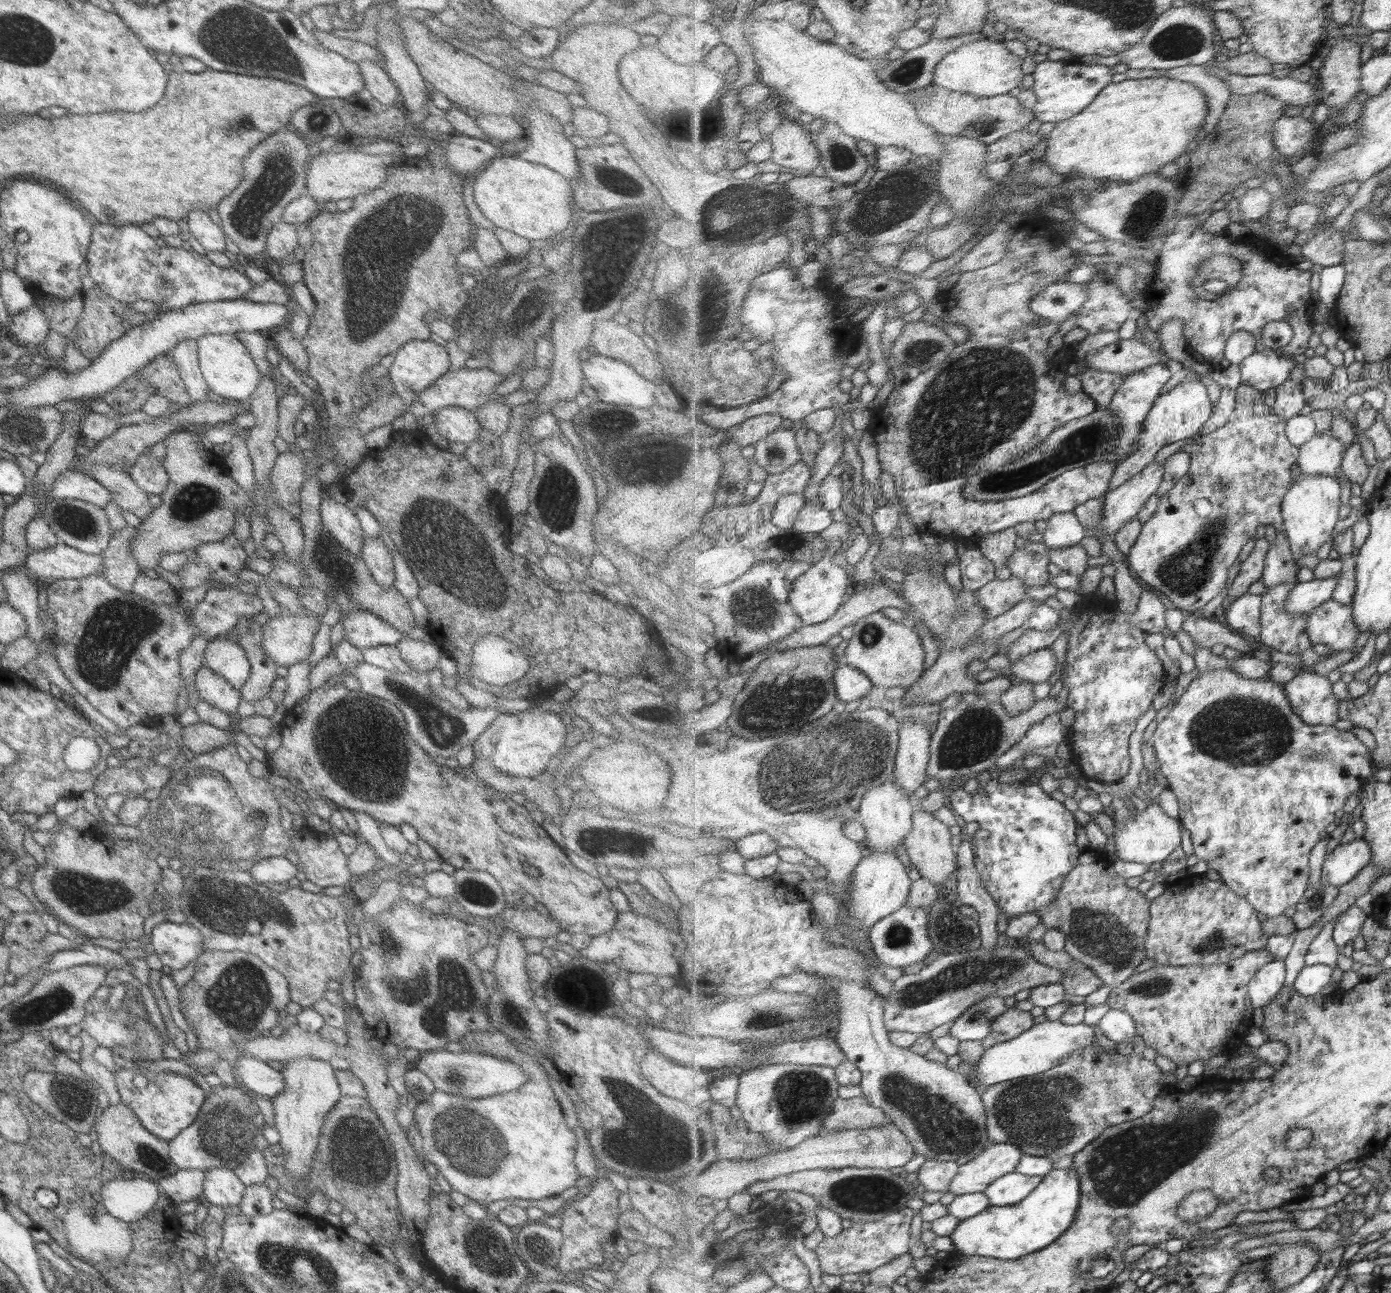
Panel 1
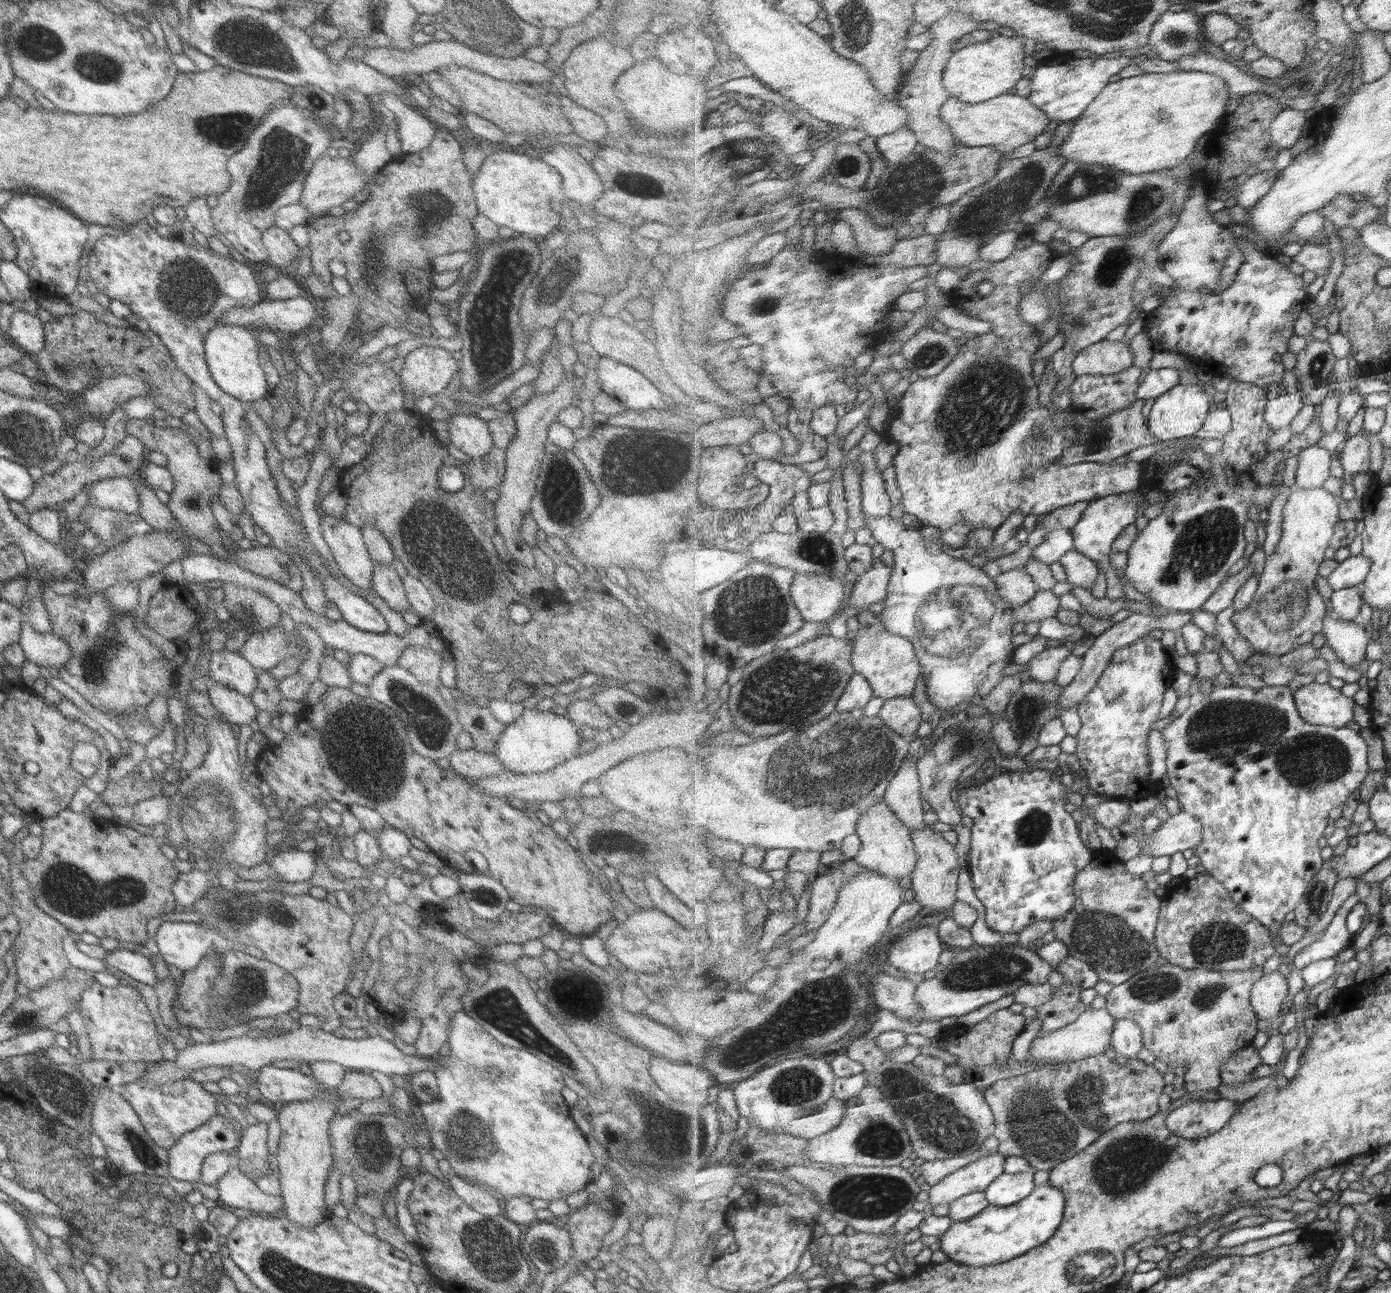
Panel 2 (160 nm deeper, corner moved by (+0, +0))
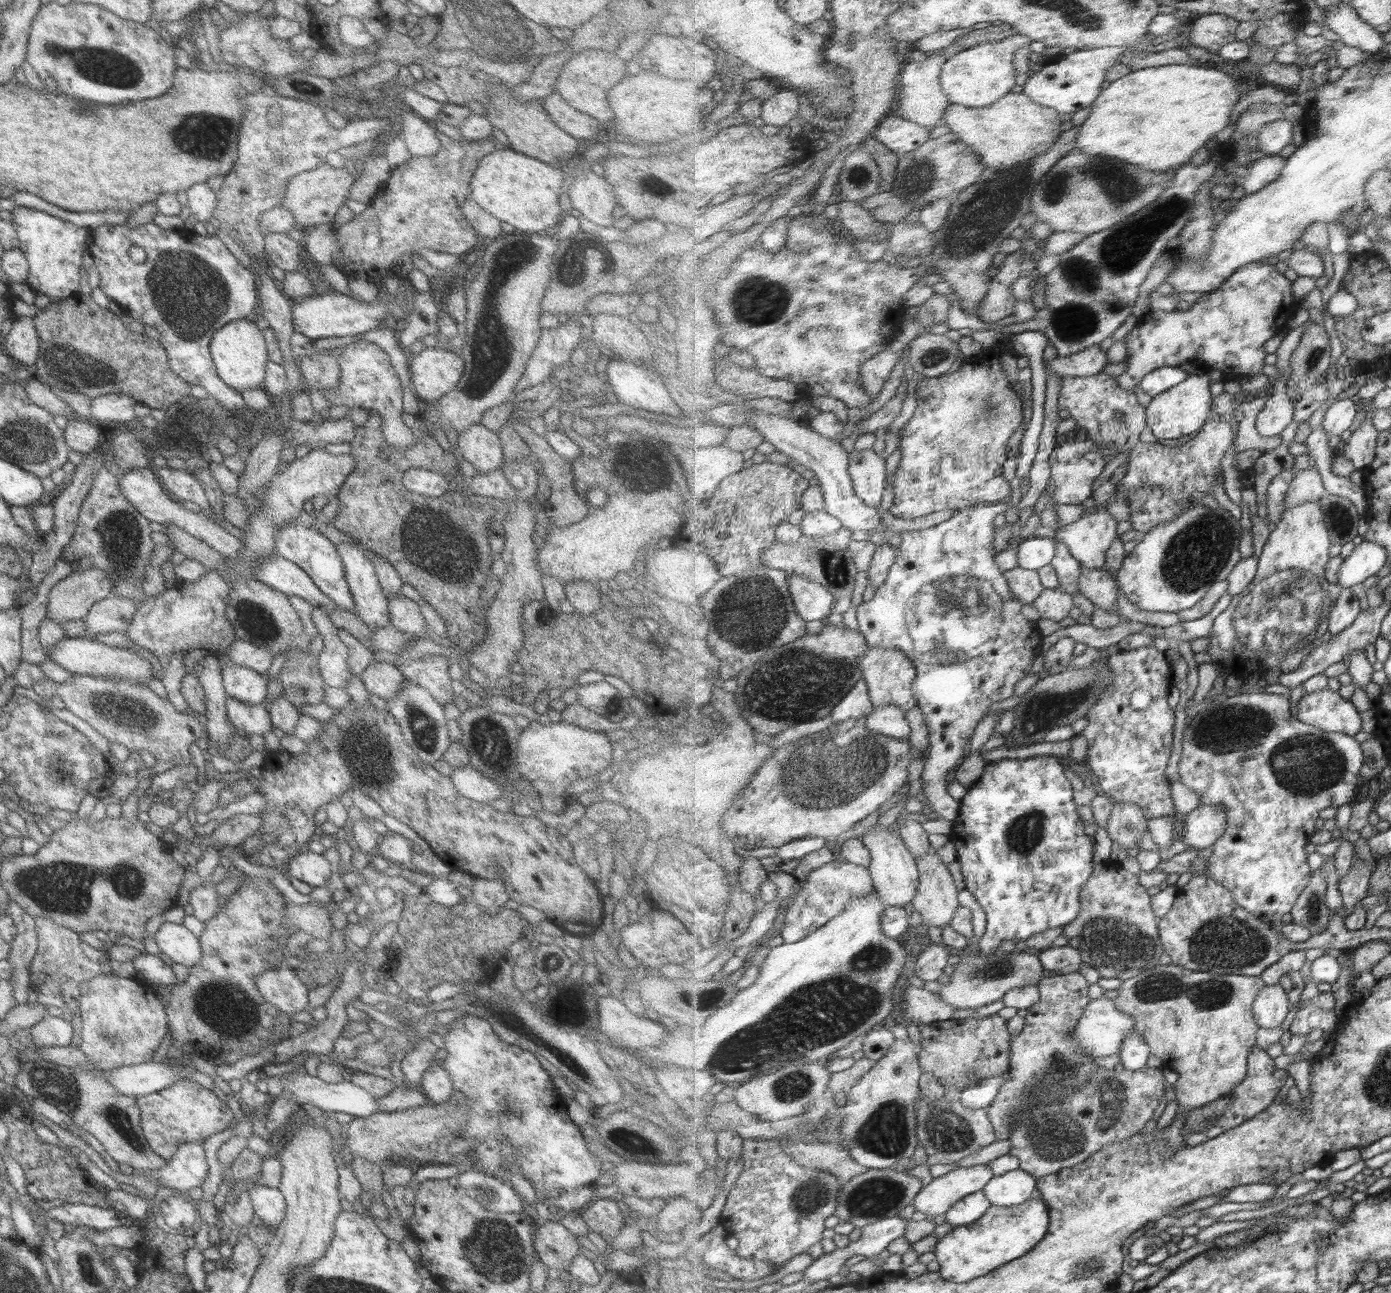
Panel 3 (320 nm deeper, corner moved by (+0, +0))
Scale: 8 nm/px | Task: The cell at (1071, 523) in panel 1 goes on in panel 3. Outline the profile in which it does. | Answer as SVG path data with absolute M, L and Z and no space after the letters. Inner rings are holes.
M1048 534L1034 535L1023 541L1018 547L1018 566L1027 570L1038 571L1051 565L1056 555L1057 538Z

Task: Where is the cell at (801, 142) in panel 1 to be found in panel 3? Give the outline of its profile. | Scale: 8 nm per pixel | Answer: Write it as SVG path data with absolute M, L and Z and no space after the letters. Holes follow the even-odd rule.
M779 88L772 97L762 104L762 120L768 129L786 130L787 125L799 112L799 92L797 89Z

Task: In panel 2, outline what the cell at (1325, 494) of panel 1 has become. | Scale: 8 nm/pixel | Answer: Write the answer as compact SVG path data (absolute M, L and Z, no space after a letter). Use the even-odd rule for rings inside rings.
M1322 487L1319 489L1298 489L1291 493L1284 508L1283 534L1274 555L1266 558L1265 566L1260 576L1260 585L1257 592L1244 611L1236 612L1232 616L1233 624L1238 628L1251 646L1270 656L1283 656L1300 646L1313 642L1324 631L1324 618L1327 614L1327 602L1317 590L1317 576L1320 575L1320 566L1325 561L1325 552L1334 537L1335 525L1339 519L1339 500Z

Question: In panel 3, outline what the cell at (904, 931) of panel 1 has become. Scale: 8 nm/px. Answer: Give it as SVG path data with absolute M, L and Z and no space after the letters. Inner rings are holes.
M942 943L929 945L923 950L914 963L914 974L923 981L939 980L945 974L945 968L949 965L949 954L952 949Z

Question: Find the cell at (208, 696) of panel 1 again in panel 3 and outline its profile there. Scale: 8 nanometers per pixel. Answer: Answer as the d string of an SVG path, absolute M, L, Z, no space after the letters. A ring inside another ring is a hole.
M227 698L225 716L235 732L243 737L263 737L265 732L272 730L267 711L262 705L247 705Z

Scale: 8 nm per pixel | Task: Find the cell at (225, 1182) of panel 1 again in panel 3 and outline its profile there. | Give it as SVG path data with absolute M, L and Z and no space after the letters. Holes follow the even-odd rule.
M256 1185L251 1189L245 1189L241 1194L249 1196L253 1214L263 1225L275 1228L281 1223L285 1213L285 1202L278 1189Z

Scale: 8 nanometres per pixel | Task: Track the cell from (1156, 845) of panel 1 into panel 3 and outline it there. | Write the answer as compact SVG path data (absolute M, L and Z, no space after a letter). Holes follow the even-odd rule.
M1199 805L1186 815L1183 840L1188 849L1213 847L1227 831L1227 812L1223 805Z

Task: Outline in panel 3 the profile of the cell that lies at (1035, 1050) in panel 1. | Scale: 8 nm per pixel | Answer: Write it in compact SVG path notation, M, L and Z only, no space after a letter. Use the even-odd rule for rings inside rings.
M1099 997L1087 1005L1074 1032L1074 1041L1091 1056L1122 1052L1126 1038L1136 1030L1133 1015L1119 1010L1115 998Z

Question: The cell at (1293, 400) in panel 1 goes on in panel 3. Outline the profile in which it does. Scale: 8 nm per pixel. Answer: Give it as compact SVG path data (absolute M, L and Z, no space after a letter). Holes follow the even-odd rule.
M1289 366L1283 375L1274 381L1271 394L1256 415L1254 427L1260 436L1277 436L1294 420L1296 402L1286 395L1287 380L1291 372Z

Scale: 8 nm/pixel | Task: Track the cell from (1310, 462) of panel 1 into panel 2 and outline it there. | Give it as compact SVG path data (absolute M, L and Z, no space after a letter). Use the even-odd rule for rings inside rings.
M1313 445L1299 454L1295 488L1319 489L1331 476L1331 451Z

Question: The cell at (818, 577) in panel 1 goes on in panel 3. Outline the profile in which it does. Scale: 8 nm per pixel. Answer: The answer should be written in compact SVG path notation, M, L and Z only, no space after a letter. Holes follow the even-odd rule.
M790 575L788 583L796 611L807 622L825 622L827 616L834 612L833 606L837 598L822 584L799 575Z

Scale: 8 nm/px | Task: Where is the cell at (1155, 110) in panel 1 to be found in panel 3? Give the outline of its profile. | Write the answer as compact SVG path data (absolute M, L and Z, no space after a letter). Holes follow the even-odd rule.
M1174 64L1131 71L1127 76L1110 83L1095 99L1089 117L1079 126L1077 146L1085 154L1115 156L1147 170L1177 170L1189 164L1197 150L1201 150L1211 138L1232 124L1233 108L1244 96L1239 86L1239 80L1235 80L1231 74L1204 64Z

